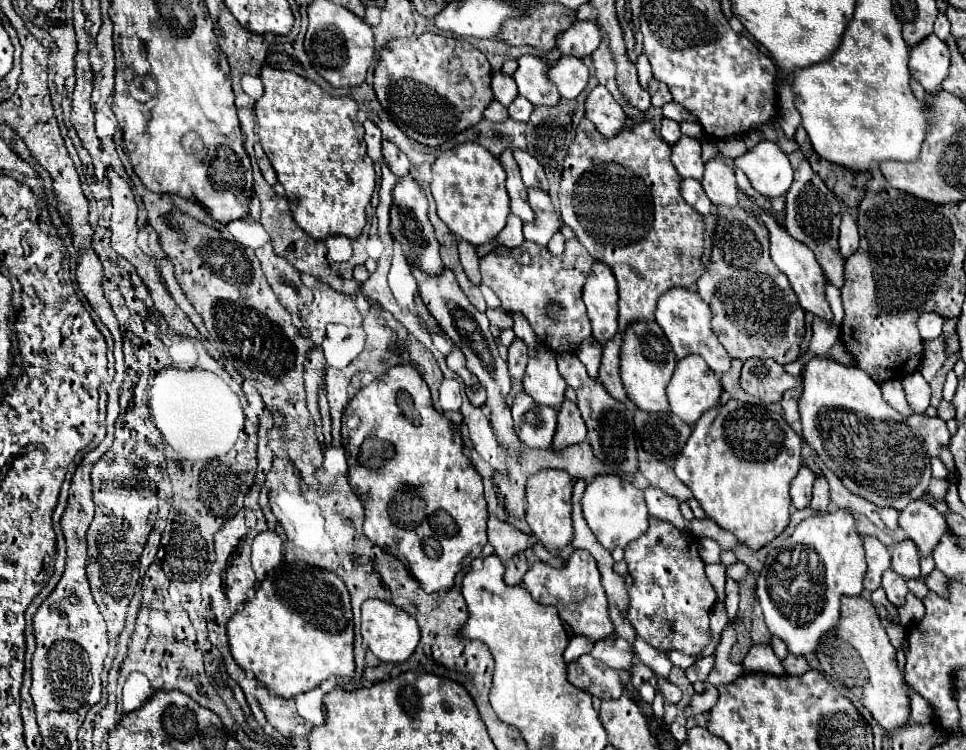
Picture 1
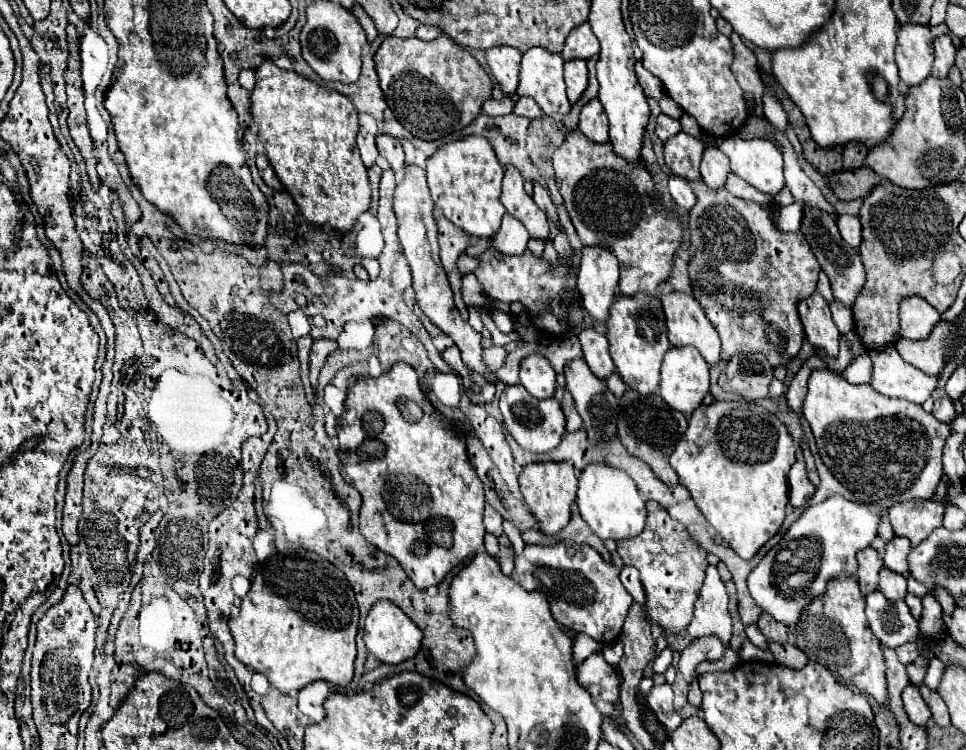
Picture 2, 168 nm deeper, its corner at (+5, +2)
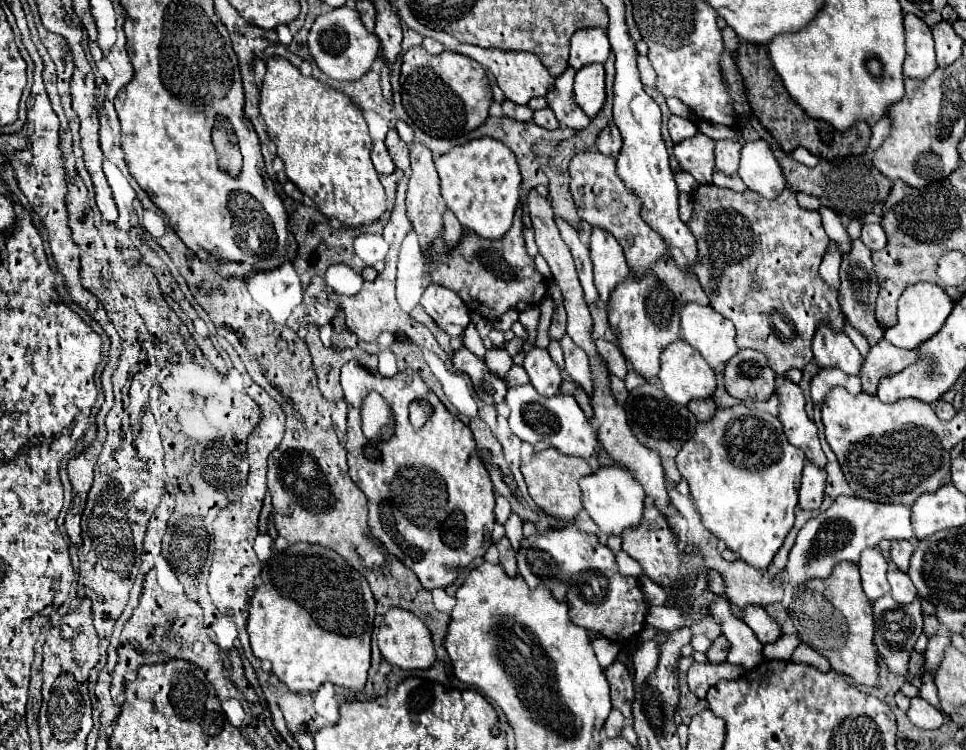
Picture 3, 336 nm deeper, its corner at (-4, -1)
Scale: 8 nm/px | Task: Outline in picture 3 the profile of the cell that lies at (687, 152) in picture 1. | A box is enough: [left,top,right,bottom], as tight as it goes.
[673,132,715,184]

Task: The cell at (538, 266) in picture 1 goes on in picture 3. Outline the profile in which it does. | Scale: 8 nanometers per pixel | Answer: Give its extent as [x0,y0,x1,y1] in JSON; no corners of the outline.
[431,208,547,322]

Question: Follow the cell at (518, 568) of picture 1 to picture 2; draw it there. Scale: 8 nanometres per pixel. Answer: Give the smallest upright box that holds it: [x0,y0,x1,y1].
[498,535,514,575]

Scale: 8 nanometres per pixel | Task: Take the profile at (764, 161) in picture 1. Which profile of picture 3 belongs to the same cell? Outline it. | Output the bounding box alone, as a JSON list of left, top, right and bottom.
[739,140,787,200]

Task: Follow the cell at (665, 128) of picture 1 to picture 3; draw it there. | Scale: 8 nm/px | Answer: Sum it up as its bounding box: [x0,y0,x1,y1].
[669,116,697,144]

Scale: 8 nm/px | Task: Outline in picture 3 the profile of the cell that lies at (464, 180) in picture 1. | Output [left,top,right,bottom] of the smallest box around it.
[435,138,521,240]

